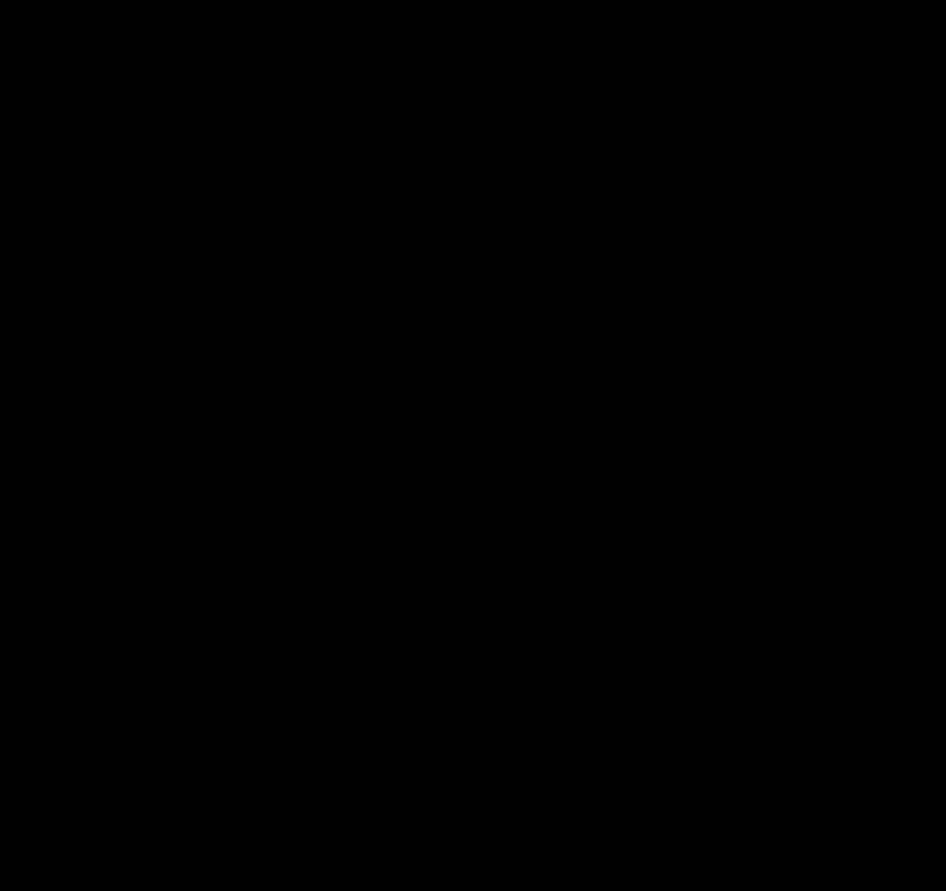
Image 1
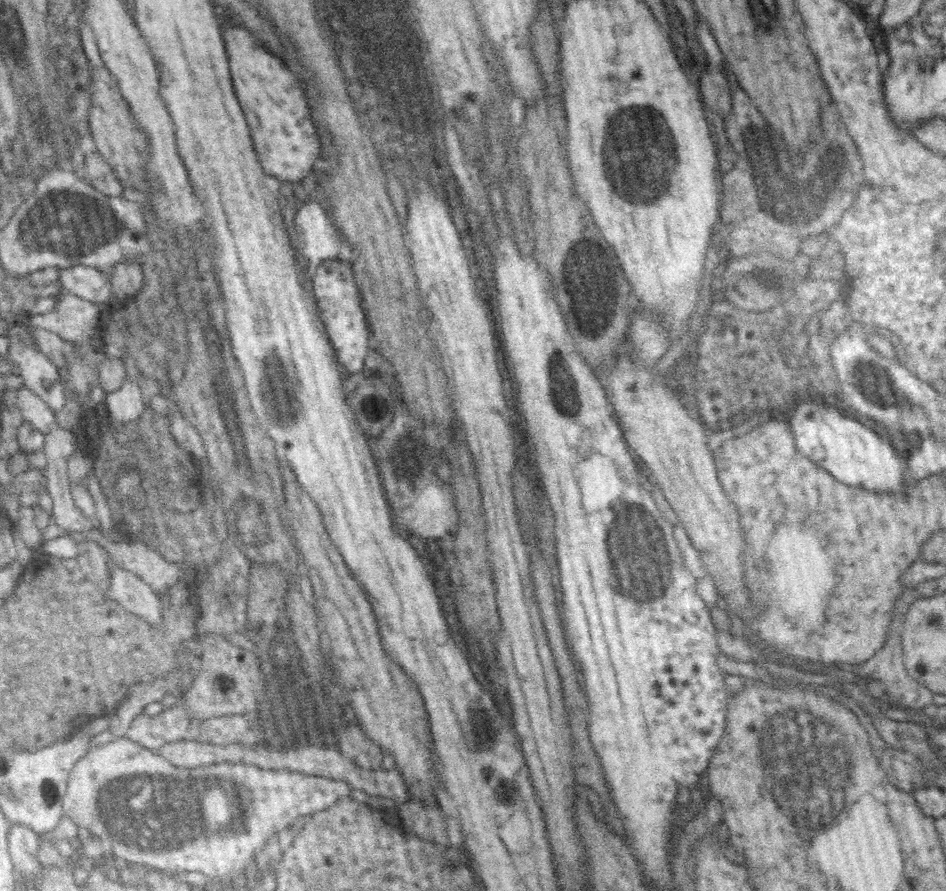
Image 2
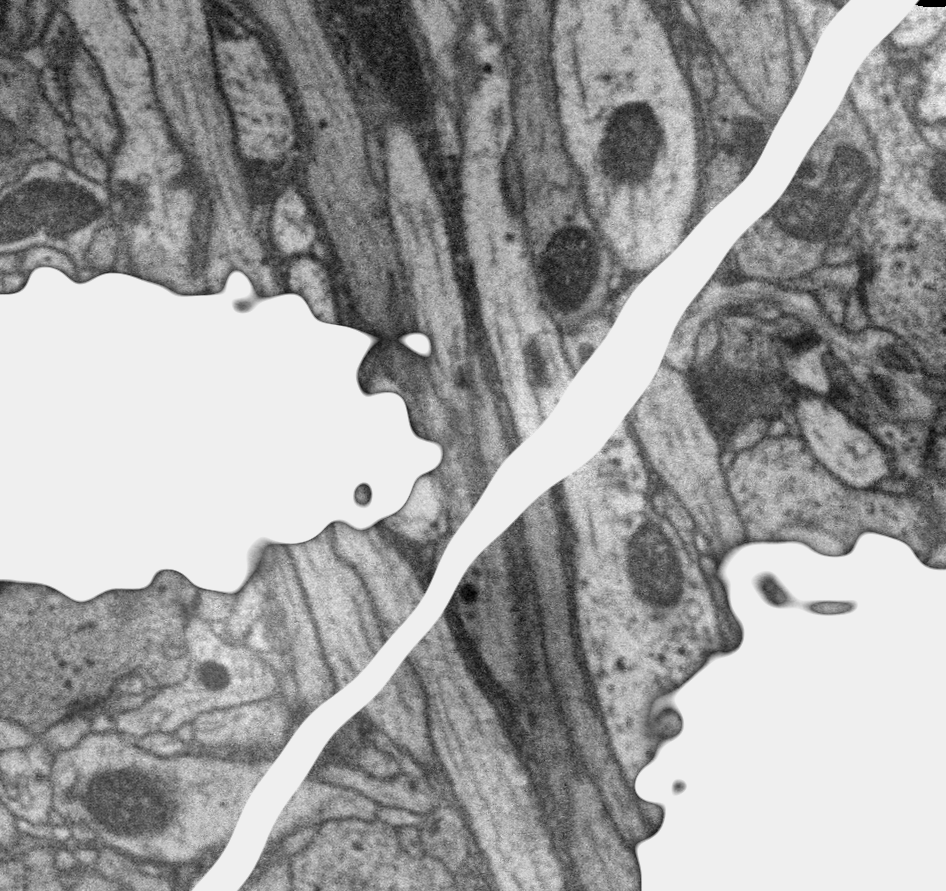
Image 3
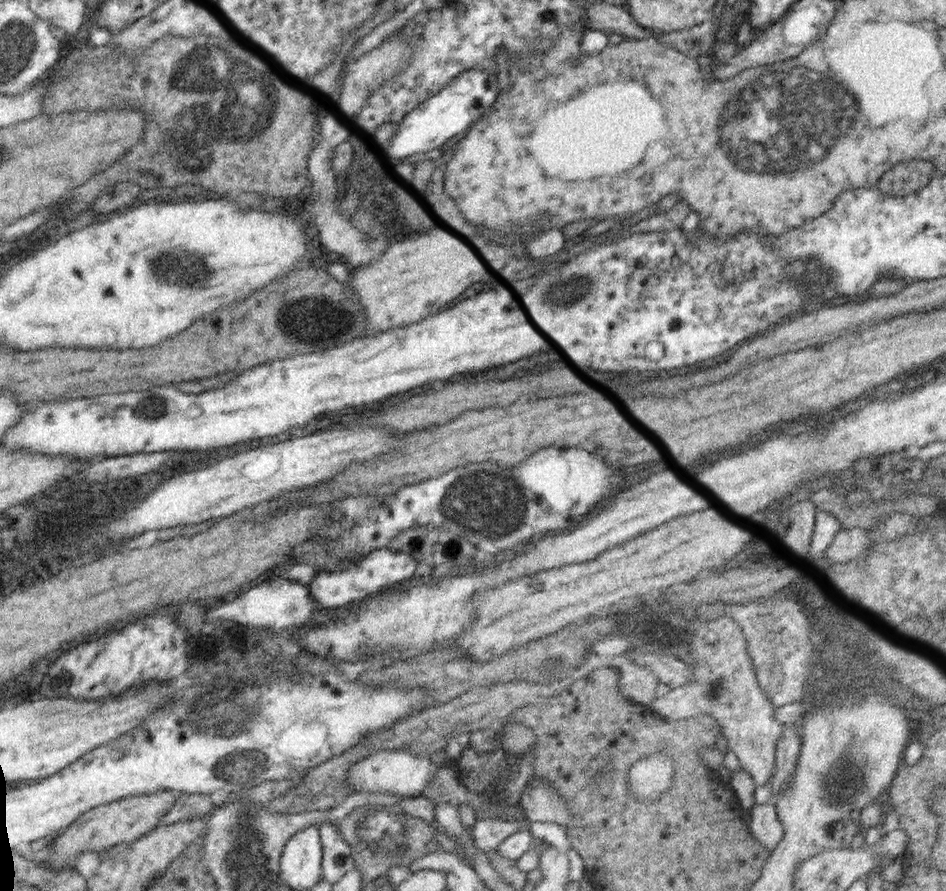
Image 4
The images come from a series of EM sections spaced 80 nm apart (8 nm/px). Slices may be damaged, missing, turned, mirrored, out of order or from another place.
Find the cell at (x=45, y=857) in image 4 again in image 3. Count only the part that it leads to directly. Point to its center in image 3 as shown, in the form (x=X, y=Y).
(x=92, y=107)

